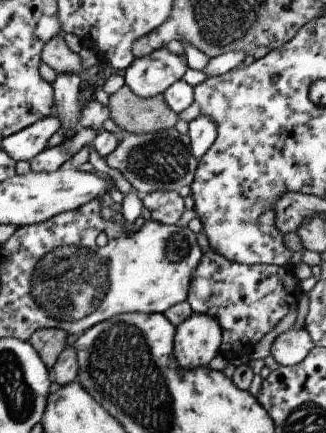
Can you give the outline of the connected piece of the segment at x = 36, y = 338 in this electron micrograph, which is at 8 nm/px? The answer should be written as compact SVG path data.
M51 328L36 330L34 334L31 334L28 342L35 348L44 364L50 369L53 368L58 356L71 340L66 331Z

